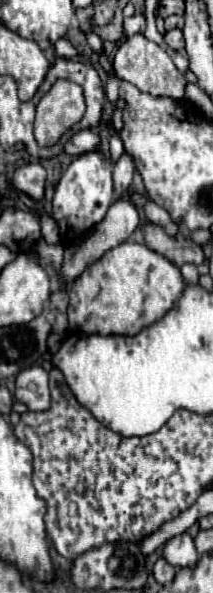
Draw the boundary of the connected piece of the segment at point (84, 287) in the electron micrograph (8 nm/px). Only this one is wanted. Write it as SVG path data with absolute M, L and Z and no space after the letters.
M124 241L90 265L68 289L70 329L86 335L138 335L146 325L156 323L182 295L184 281L180 269L166 257L150 251L142 243Z

